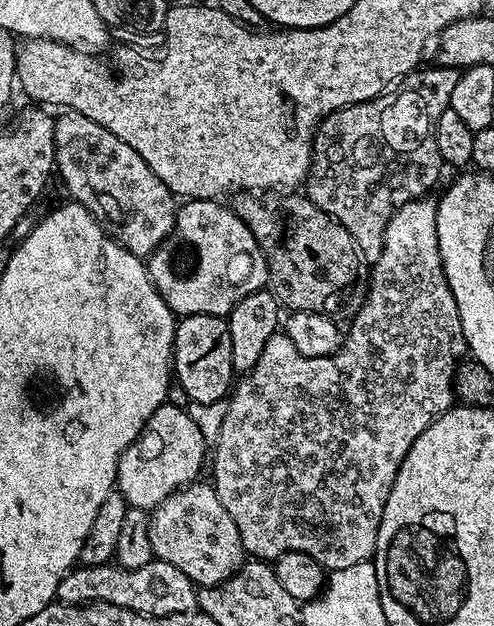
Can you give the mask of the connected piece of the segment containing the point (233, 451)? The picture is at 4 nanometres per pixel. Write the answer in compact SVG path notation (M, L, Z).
M432 196L416 198L407 202L394 212L390 224L386 224L382 256L371 263L368 278L368 295L362 308L347 323L346 333L340 343L340 349L331 356L302 356L294 348L294 340L283 332L277 332L266 340L266 348L262 348L262 356L258 356L258 364L243 375L244 378L235 383L230 397L227 399L226 416L219 428L219 434L214 443L216 459L211 459L211 485L216 488L218 500L222 500L222 508L230 512L234 524L238 524L238 532L242 536L245 551L256 560L275 560L286 552L302 552L314 560L318 560L325 571L331 572L369 560L375 555L378 528L382 524L382 512L386 508L386 500L390 496L390 488L394 488L394 480L398 476L398 468L410 452L414 440L426 432L430 423L439 416L451 410L454 405L454 383L456 367L465 357L464 333L462 320L458 316L458 304L444 279L444 269L440 263L440 249L436 235L436 203Z

